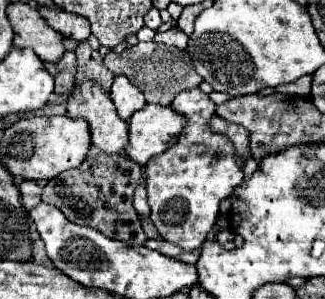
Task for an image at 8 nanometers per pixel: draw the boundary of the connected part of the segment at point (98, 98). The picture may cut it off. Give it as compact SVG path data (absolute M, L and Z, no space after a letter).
M83 79L75 85L73 93L69 95L67 99L67 115L69 117L83 117L91 131L93 131L93 137L91 137L91 143L95 147L101 147L105 153L113 155L113 153L123 153L127 143L129 143L129 131L127 131L127 123L117 115L115 111L115 105L109 97L109 93L97 83L97 81L91 81L91 79Z

